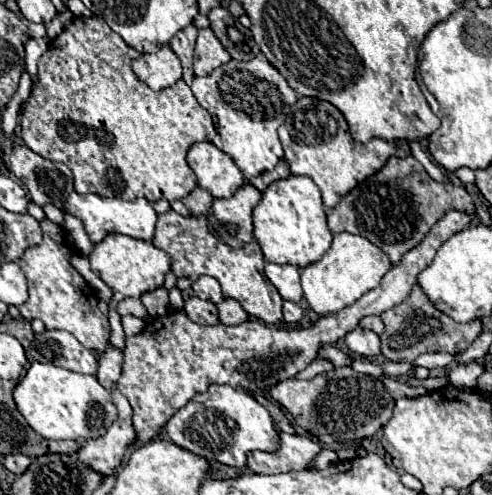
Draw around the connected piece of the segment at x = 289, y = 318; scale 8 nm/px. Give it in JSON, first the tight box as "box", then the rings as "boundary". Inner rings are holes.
{"box":[283,302,303,324],"boundary":[[[283,302],[283,322],[287,324],[295,324],[299,322],[303,316],[303,310],[299,304],[293,304],[293,302]]]}

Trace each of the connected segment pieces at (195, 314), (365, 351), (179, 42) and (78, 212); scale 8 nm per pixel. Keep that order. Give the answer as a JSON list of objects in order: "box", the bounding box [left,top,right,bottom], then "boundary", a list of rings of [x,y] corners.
[{"box":[185,298,219,324],"boundary":[[[189,298],[185,302],[185,312],[197,324],[217,324],[219,322],[219,312],[217,312],[217,306],[213,302]]]},{"box":[345,328,379,356],"boundary":[[[355,328],[345,336],[345,344],[351,352],[361,356],[379,356],[379,336],[369,328]]]},{"box":[169,24,197,84],"boundary":[[[191,24],[183,30],[179,30],[179,34],[175,34],[175,38],[171,38],[169,48],[177,54],[177,58],[181,60],[183,66],[183,80],[187,84],[193,82],[195,74],[193,74],[193,50],[195,50],[195,38],[197,38],[197,28]]]},{"box":[63,192,157,244],"boundary":[[[73,192],[67,198],[67,202],[63,204],[63,214],[71,214],[71,216],[79,218],[85,226],[87,236],[95,244],[101,242],[105,238],[105,234],[111,234],[111,232],[127,234],[127,236],[139,238],[139,240],[151,240],[155,234],[155,222],[157,222],[157,214],[155,214],[151,202],[145,198],[121,200],[121,198],[103,198],[99,194],[77,194],[77,192]]]}]

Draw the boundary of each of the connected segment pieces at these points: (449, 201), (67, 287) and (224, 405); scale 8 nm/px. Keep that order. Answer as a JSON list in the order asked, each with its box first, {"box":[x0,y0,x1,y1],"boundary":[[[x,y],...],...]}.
[{"box":[327,156,475,264],"boundary":[[[391,156],[379,172],[363,180],[357,188],[343,196],[335,208],[331,208],[327,214],[327,224],[333,234],[351,232],[367,238],[395,264],[405,252],[415,248],[431,226],[451,208],[463,212],[475,210],[473,200],[463,186],[455,186],[451,182],[439,184],[431,180],[425,168],[413,156]]]},{"box":[17,220,111,352],"boundary":[[[43,220],[41,230],[43,230],[43,242],[27,248],[25,254],[17,260],[19,268],[27,278],[27,290],[29,290],[27,302],[23,302],[23,306],[19,308],[21,316],[29,322],[35,318],[43,320],[47,330],[67,330],[75,334],[75,338],[85,348],[103,352],[111,328],[105,314],[101,314],[101,310],[97,308],[95,304],[97,300],[91,296],[87,282],[69,262],[71,252],[77,252],[69,232],[59,228],[51,220]]]},{"box":[165,384,279,470],"boundary":[[[211,384],[207,392],[191,398],[181,410],[173,414],[165,430],[169,432],[171,442],[177,446],[239,470],[245,468],[249,452],[275,452],[279,448],[279,434],[271,424],[271,414],[267,408],[245,390],[237,390],[227,384]]]}]

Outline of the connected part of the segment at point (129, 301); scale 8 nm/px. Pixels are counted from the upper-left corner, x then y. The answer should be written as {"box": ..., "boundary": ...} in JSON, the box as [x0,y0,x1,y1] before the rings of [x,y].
{"box":[117,298,147,318],"boundary":[[[125,298],[125,300],[121,300],[119,306],[117,306],[117,312],[121,316],[125,316],[125,314],[133,314],[137,318],[145,318],[147,316],[147,310],[145,310],[145,306],[141,304],[139,298]]]}

